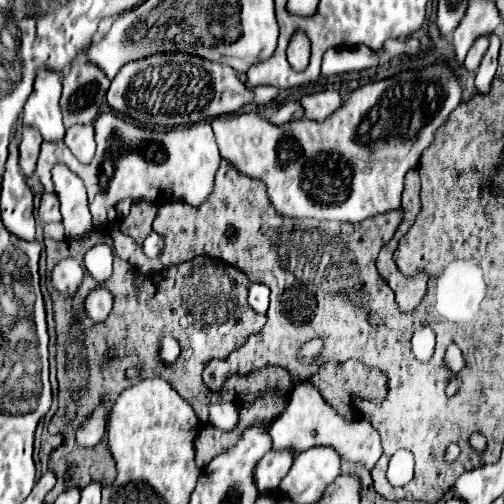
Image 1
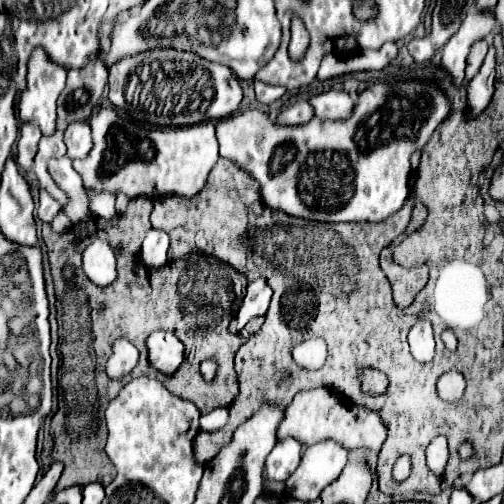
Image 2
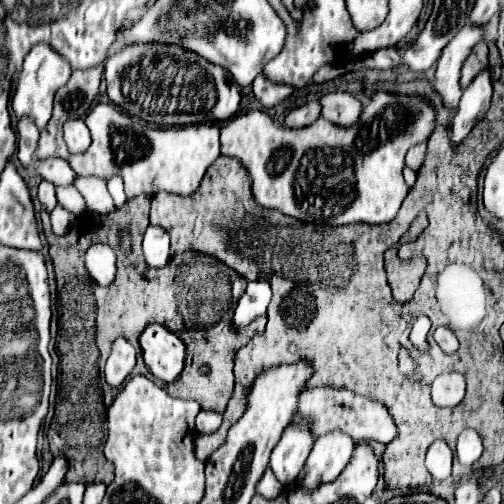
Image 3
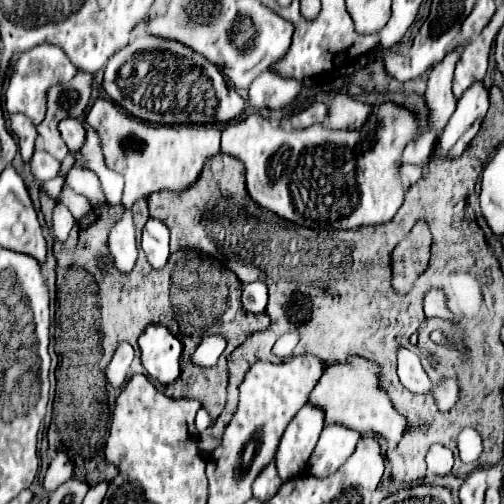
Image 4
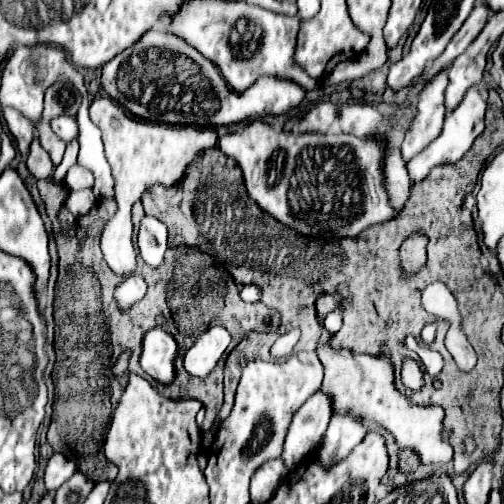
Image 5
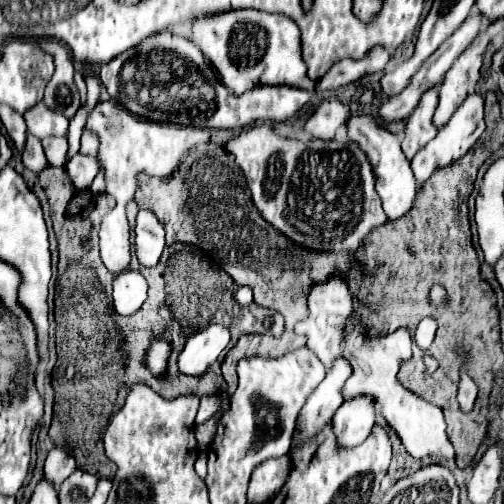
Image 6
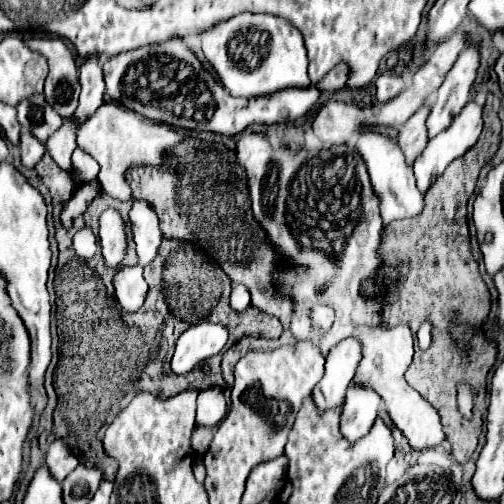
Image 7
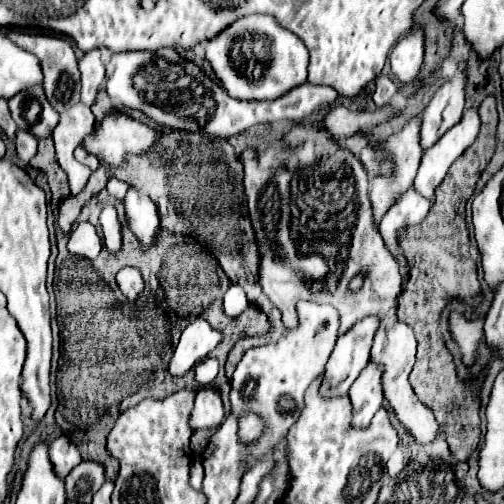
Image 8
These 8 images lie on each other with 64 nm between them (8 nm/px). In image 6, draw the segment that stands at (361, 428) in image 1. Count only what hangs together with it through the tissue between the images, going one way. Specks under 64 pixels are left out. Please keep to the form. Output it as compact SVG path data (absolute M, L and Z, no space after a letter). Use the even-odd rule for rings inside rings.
M342 278L326 280L316 284L310 290L308 296L308 308L310 316L308 320L302 320L296 324L296 334L308 336L308 348L322 360L326 368L332 368L332 364L338 358L346 358L352 364L352 376L344 382L342 396L344 402L358 398L358 396L370 396L382 414L382 418L392 426L402 442L402 446L408 450L408 454L414 460L424 460L432 456L440 456L445 459L452 459L455 456L453 445L448 440L446 434L446 422L442 408L436 404L424 402L420 396L404 388L396 374L400 370L400 360L406 360L412 356L412 336L406 328L390 334L390 336L380 336L380 338L368 338L364 334L362 326L356 326L350 322L352 314L352 292ZM330 314L340 314L344 316L344 324L340 328L330 328L326 318Z

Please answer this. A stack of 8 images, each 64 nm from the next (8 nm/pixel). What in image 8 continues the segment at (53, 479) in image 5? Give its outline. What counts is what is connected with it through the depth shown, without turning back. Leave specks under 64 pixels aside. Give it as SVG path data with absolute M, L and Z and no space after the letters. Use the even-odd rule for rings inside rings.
M58 436L50 444L48 454L50 454L50 460L52 460L56 476L60 476L60 478L66 478L70 474L70 470L82 462L80 452L70 444L70 440L66 436Z

